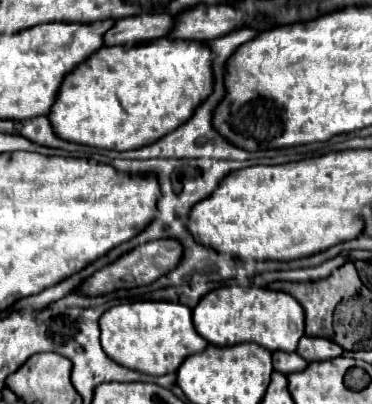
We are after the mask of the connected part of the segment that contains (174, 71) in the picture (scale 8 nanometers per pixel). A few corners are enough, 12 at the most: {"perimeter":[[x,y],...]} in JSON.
{"perimeter":[[104,46],[66,76],[60,138],[134,150],[212,94],[212,50]]}

